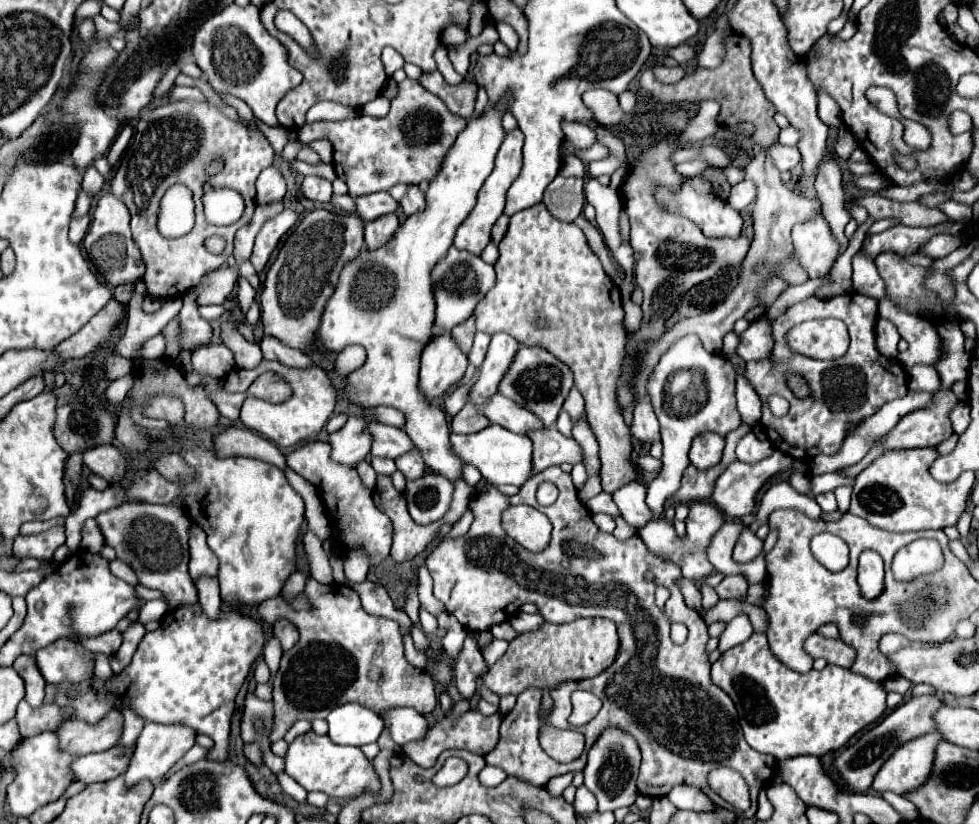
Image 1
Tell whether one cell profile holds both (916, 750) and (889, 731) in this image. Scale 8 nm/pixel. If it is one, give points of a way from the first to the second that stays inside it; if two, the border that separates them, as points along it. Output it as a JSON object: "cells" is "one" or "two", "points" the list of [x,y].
{"cells":"two","points":[[871,791],[873,781],[881,767],[885,764],[885,761],[888,761],[909,741],[914,741],[919,737],[936,732]]}

